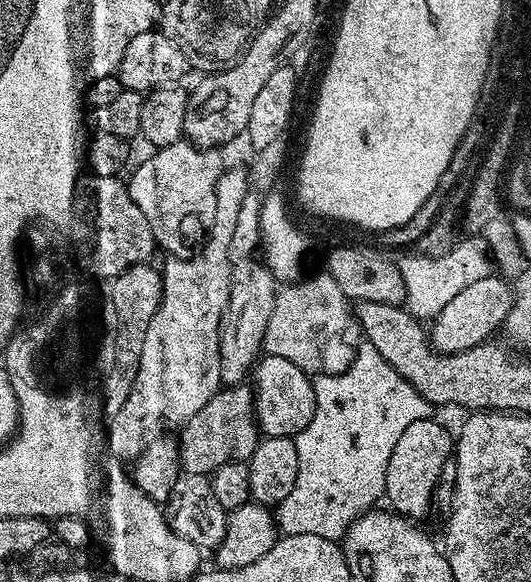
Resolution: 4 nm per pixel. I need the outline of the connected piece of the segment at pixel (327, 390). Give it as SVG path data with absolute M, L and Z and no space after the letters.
M369 357L354 358L348 369L339 374L320 374L313 379L314 391L316 392L316 412L312 416L312 424L308 424L308 428L304 428L304 432L295 434L293 437L300 460L300 468L296 472L296 484L290 495L276 508L276 521L279 531L283 535L307 534L308 536L324 536L324 540L332 540L333 542L342 540L355 518L359 518L361 514L369 511L375 505L373 502L379 501L381 503L383 501L386 492L386 477L388 476L388 459L392 456L392 448L396 448L396 440L400 440L400 436L404 436L404 428L408 428L408 424L416 424L416 420L435 417L435 407L431 406L428 400L424 400L424 396L420 396L420 392L416 392L412 388L412 384L405 382L382 358Z

